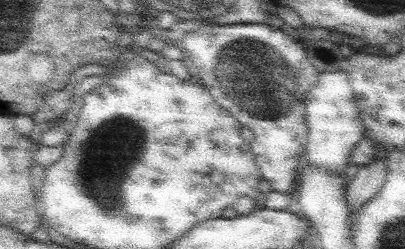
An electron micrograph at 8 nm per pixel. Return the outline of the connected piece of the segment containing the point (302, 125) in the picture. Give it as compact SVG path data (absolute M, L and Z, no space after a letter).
M266 23L212 24L203 31L199 27L187 32L179 41L187 62L198 69L199 79L209 89L215 101L229 110L233 117L237 117L242 126L252 129L255 136L250 148L262 173L262 179L269 181L273 190L293 196L295 167L306 153L308 142L305 99L309 90L317 85L321 75L309 61L304 41Z

